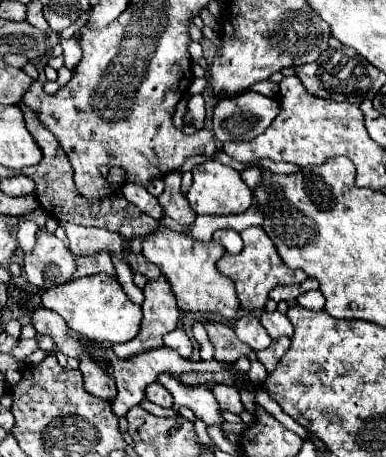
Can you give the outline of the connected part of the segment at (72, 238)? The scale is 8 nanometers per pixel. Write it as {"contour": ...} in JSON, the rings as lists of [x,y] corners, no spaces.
{"contour":[[[63,224],[67,238],[69,238],[69,250],[75,258],[97,254],[97,252],[113,252],[117,258],[125,260],[123,254],[123,238],[115,232],[109,232],[105,228],[83,228],[75,224]]]}

